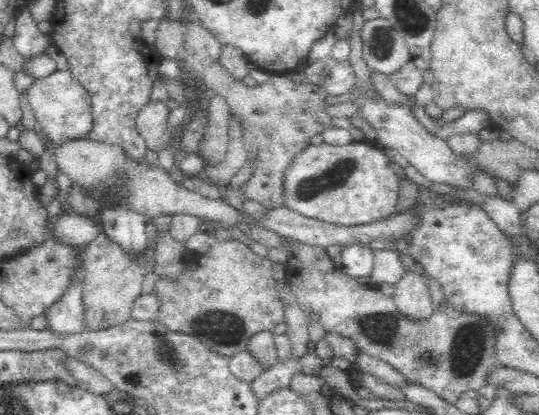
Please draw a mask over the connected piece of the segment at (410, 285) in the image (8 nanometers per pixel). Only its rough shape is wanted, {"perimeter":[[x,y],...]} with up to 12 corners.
{"perimeter":[[407,270],[391,299],[408,322],[432,316],[424,276]]}

